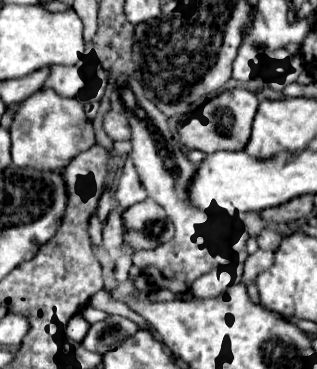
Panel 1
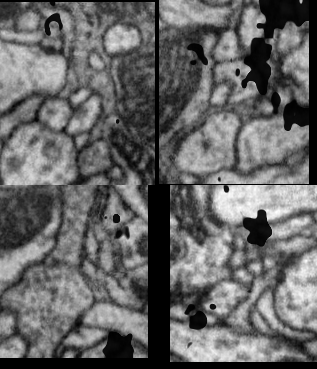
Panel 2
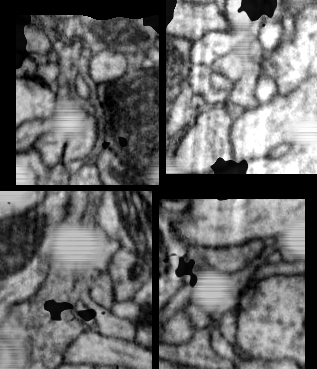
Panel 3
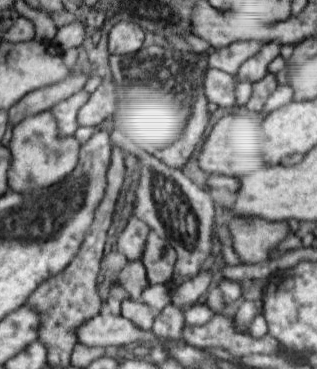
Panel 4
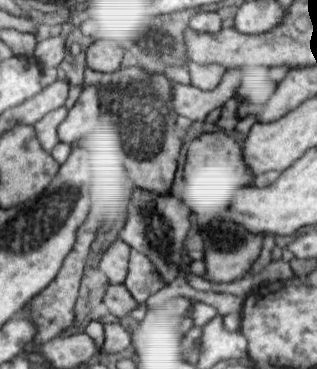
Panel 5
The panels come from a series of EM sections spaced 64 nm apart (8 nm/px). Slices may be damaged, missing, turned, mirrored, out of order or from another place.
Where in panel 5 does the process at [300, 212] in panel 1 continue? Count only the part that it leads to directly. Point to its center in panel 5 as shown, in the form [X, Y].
[230, 252]

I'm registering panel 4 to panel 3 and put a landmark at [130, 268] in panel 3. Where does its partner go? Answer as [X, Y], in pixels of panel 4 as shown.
[156, 250]

